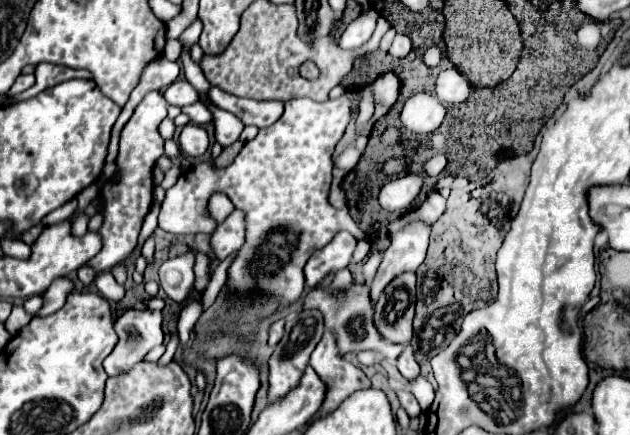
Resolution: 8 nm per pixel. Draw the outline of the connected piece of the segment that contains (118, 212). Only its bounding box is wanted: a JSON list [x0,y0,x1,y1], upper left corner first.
[85,92,167,272]

